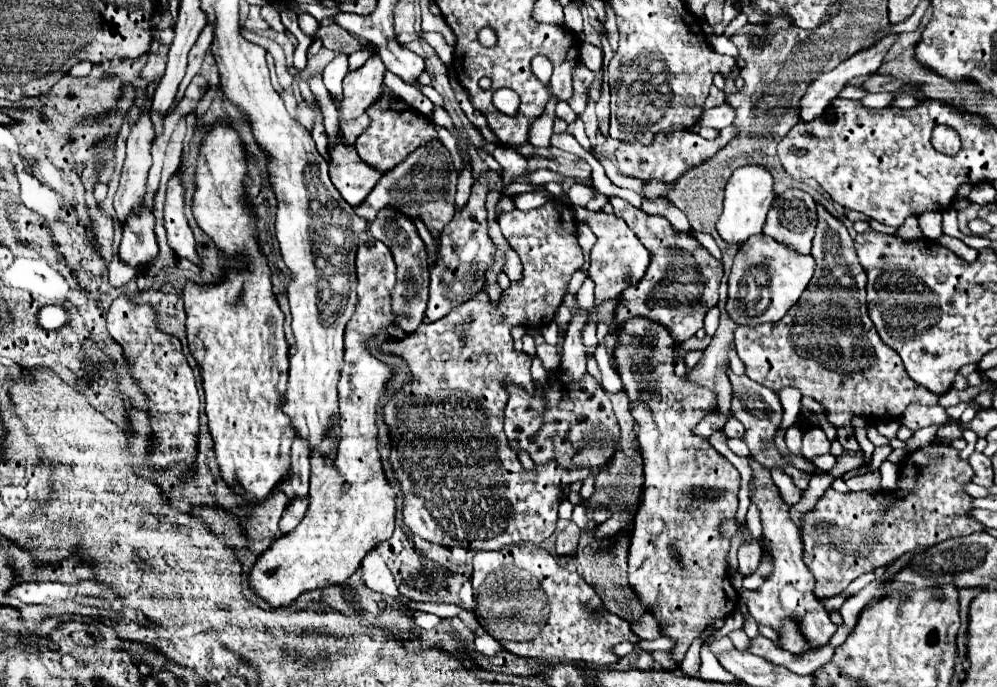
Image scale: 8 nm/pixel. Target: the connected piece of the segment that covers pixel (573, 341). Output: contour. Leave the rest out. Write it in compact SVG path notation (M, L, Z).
M569 290L565 292L563 298L563 306L567 306L573 314L567 334L565 334L565 342L563 342L563 366L569 366L569 374L573 374L573 380L579 380L581 374L585 374L585 354L587 348L583 344L583 328L587 324L587 310L581 310L577 304L577 296L571 294Z

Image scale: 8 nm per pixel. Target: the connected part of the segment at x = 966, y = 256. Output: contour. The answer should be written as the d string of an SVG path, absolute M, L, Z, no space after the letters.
M942 234L935 241L941 244L942 246L950 249L967 262L973 262L978 256L978 250L970 248L957 238Z

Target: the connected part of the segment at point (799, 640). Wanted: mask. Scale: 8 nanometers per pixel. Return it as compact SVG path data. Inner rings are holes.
M785 622L783 628L779 630L779 636L781 636L781 646L783 646L783 650L789 650L789 652L793 652L793 654L799 654L799 652L809 650L805 638L799 634L799 628L797 628L793 622Z

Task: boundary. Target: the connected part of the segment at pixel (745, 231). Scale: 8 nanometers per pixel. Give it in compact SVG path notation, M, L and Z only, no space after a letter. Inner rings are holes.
M759 164L739 166L731 174L727 188L725 188L725 206L717 222L717 232L721 234L721 238L729 244L743 244L749 236L759 234L773 198L775 198L773 176L765 166L759 166Z

